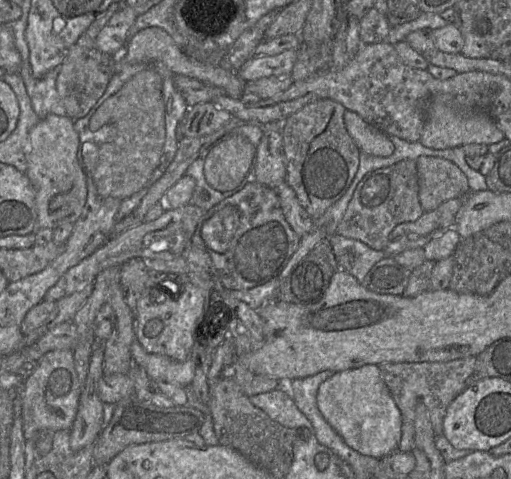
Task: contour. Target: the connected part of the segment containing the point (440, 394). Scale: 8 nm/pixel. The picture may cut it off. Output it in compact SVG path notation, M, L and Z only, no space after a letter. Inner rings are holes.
M467 356L447 362L398 362L378 365L381 376L387 385L401 413L401 436L396 451L411 452L414 446L415 407L423 402L427 408L434 435L442 434L443 418L448 405L465 388L465 381L474 371L475 356Z

